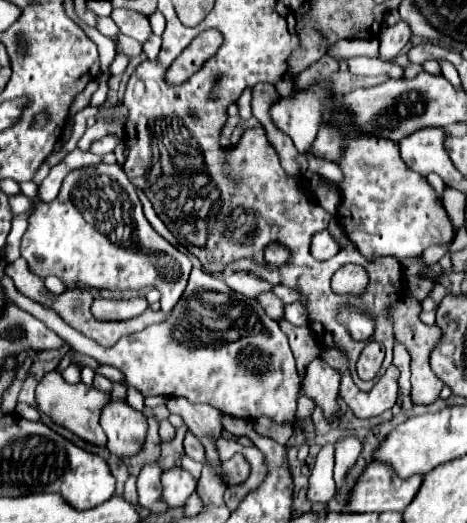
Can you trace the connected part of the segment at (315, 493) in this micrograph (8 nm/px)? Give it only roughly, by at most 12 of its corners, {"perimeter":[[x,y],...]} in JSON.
{"perimeter":[[323,445],[309,477],[307,497],[327,503],[335,495],[333,445]]}

